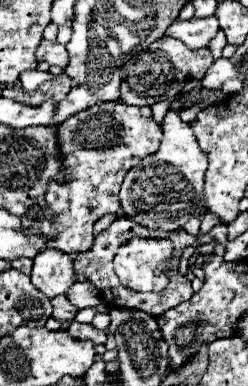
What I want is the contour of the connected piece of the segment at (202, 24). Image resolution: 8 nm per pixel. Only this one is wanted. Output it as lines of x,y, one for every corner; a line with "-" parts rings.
207,16
207,18
175,20
167,28
165,34
185,42
189,48
205,48
209,44
209,40
217,34
217,30
219,30
219,24
217,24
215,16

